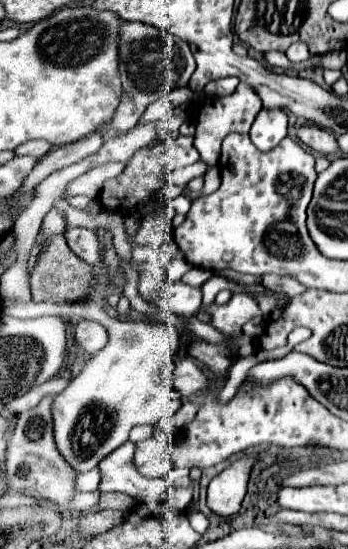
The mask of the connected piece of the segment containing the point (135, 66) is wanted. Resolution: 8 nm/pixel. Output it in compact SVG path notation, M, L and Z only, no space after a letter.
M123 23L119 41L119 73L125 95L109 125L119 131L129 131L137 125L147 105L167 95L173 87L187 87L193 71L195 59L185 41L145 23Z

